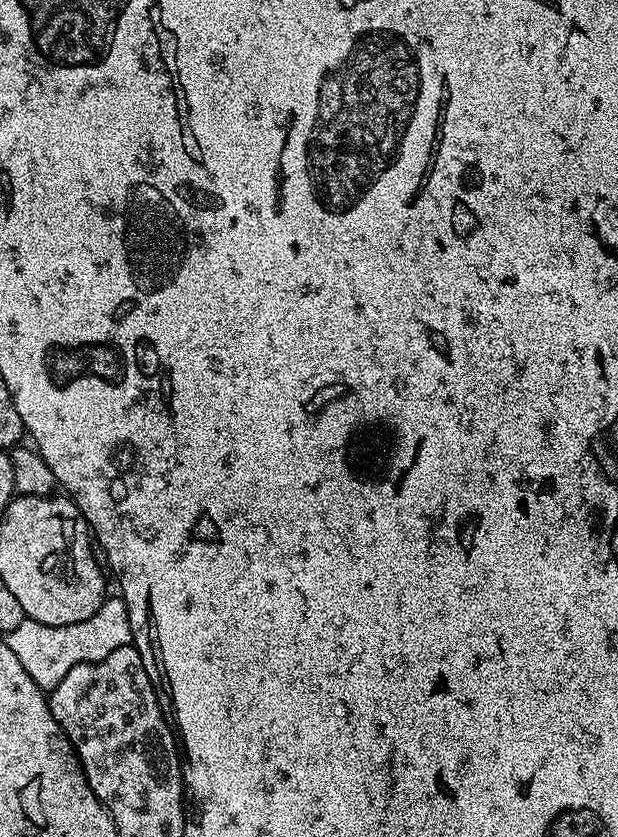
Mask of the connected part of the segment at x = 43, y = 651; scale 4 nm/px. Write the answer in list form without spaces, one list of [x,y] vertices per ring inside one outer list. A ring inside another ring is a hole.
[[[105,599],[101,608],[90,618],[82,622],[74,622],[70,626],[46,626],[42,622],[24,619],[18,630],[7,633],[6,639],[10,650],[22,662],[22,670],[34,678],[39,688],[51,690],[74,670],[79,664],[93,664],[106,654],[114,654],[122,646],[132,643],[132,631],[130,630],[130,614],[126,610],[123,599]]]

